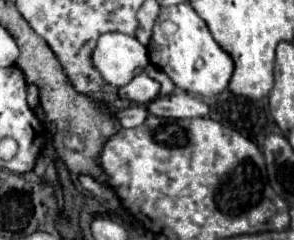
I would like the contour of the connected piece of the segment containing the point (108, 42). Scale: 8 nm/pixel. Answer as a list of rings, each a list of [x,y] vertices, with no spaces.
[[[103,34],[93,52],[93,66],[107,84],[125,86],[149,66],[149,50],[129,34]]]

